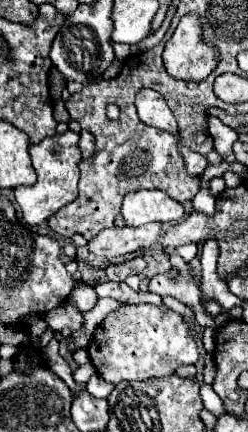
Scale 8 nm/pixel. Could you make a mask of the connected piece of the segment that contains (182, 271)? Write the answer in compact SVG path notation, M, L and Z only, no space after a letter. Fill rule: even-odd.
M172 254L170 256L170 270L164 274L158 274L150 280L148 284L148 292L152 294L160 294L164 296L172 296L176 300L180 300L182 304L186 304L188 308L193 309L196 321L203 327L216 328L214 318L209 316L202 304L200 304L200 278L196 278L192 274L192 268L186 260L182 260L180 256ZM170 272L174 272L174 276L170 276Z

